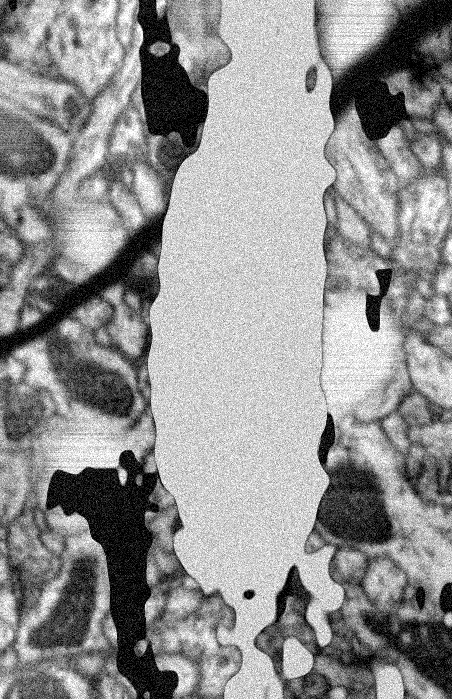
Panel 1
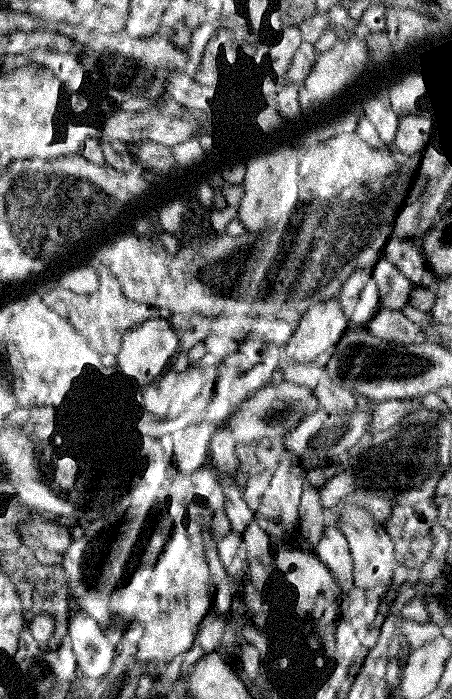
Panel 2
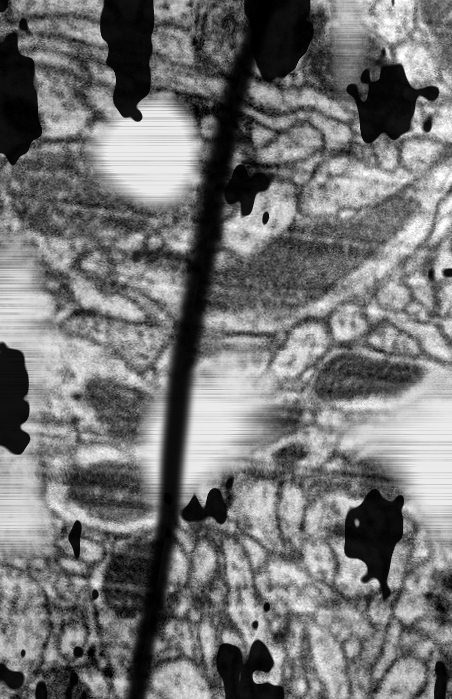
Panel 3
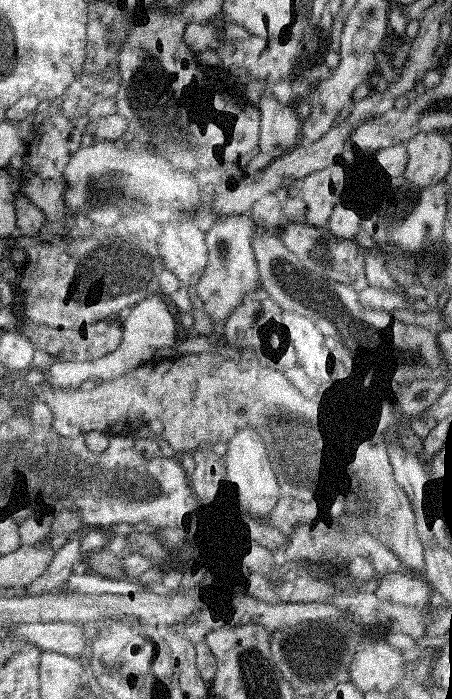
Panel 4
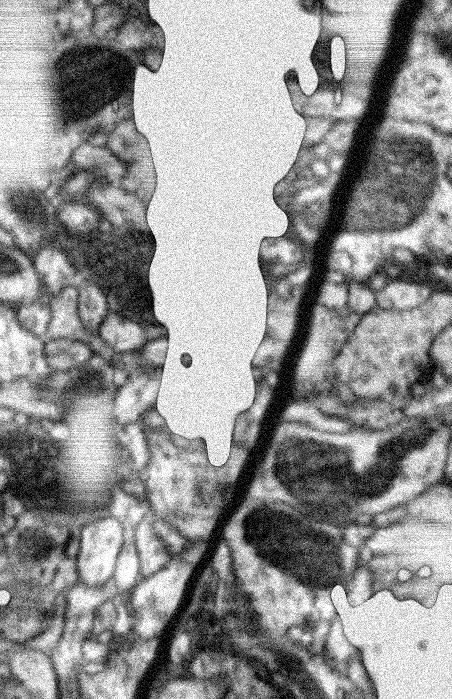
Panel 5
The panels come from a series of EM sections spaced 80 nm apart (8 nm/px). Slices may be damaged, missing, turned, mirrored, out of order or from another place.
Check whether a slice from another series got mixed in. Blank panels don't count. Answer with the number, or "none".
none

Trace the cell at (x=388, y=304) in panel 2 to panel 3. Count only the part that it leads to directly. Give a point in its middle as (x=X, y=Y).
(x=391, y=292)

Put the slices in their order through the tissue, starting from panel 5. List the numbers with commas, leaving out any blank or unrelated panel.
5, 2, 3, 4, 1

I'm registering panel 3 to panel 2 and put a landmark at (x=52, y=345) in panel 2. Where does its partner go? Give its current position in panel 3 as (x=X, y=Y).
(x=79, y=365)

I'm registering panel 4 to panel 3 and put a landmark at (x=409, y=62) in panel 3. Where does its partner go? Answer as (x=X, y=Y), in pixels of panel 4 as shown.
(x=366, y=669)

